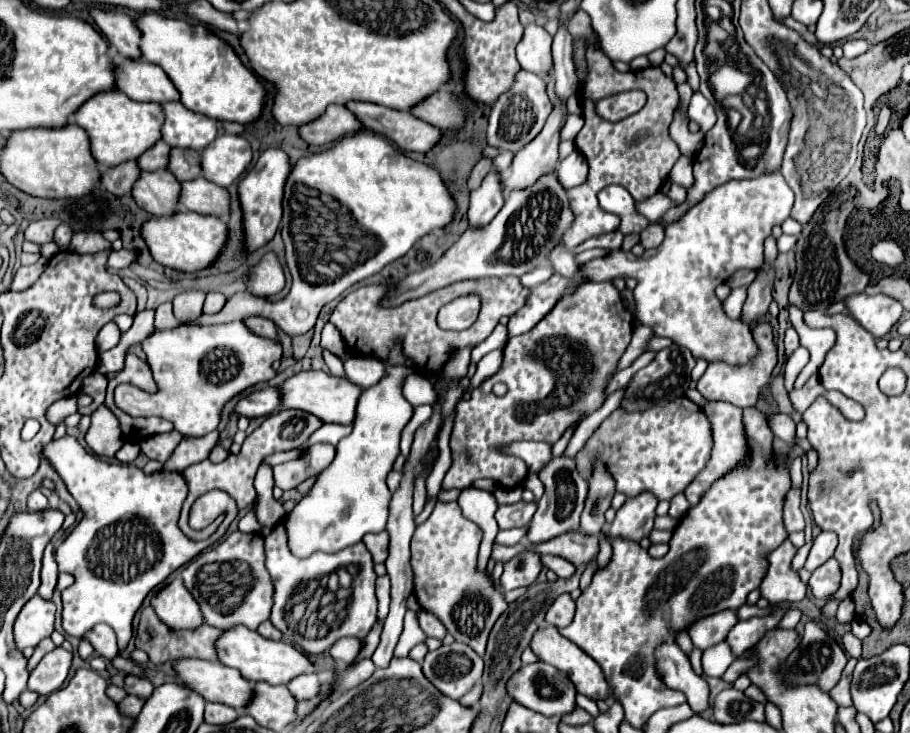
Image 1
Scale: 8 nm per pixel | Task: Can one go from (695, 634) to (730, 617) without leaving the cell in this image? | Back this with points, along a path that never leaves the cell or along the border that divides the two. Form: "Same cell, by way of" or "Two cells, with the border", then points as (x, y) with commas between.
Same cell, by way of (711, 622)

